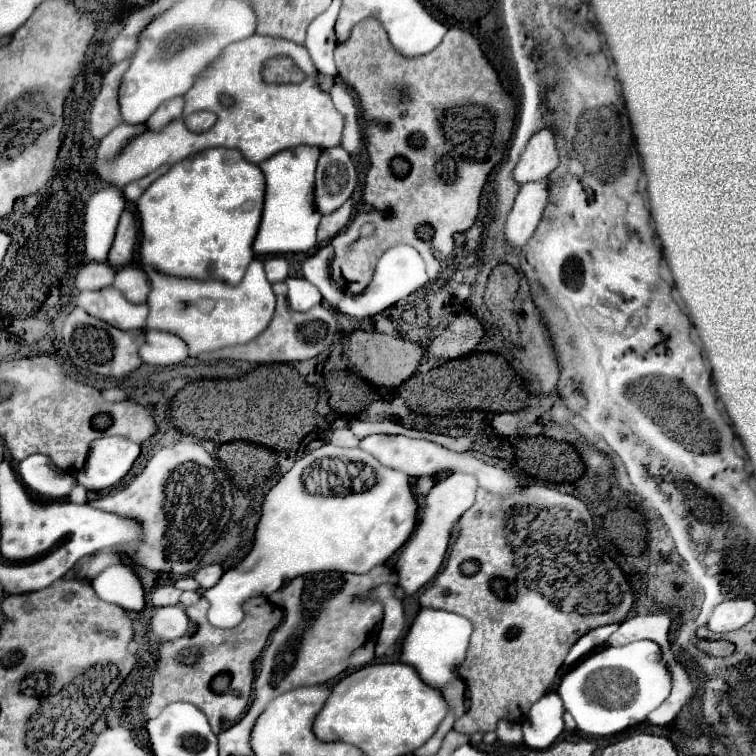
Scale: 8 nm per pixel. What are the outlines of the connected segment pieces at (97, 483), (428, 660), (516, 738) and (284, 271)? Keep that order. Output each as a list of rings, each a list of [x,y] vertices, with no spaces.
[[[102,437],[92,441],[84,469],[78,473],[78,483],[88,491],[102,491],[118,483],[140,455],[140,445],[126,437]]]
[[[420,607],[420,611],[416,613],[416,617],[402,641],[400,661],[416,667],[416,671],[428,685],[444,689],[448,681],[458,679],[456,667],[464,661],[470,633],[472,633],[472,625],[468,619],[464,619],[456,613],[442,611],[442,609]]]
[[[501,720],[496,729],[497,738],[505,744],[518,745],[523,742],[523,733],[521,725],[518,723],[510,723],[506,720]]]
[[[284,257],[266,259],[266,277],[270,283],[284,281],[288,277],[288,261]]]

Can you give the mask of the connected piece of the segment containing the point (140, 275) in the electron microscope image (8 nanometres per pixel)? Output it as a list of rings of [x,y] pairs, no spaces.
[[[132,265],[118,269],[114,285],[116,285],[116,289],[124,291],[124,295],[128,295],[128,299],[132,299],[132,303],[134,301],[146,303],[146,297],[150,293],[150,281],[148,281],[146,273],[140,267],[132,267]]]

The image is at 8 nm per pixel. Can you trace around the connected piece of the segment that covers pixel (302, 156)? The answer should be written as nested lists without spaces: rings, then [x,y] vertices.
[[[296,147],[286,149],[264,163],[260,169],[266,177],[266,201],[260,221],[260,229],[254,241],[254,251],[258,255],[274,253],[296,253],[310,251],[316,245],[316,227],[322,219],[314,203],[314,171],[320,151],[316,147]]]

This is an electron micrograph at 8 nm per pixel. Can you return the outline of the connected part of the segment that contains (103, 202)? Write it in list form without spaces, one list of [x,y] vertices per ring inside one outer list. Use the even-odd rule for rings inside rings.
[[[104,183],[86,203],[84,241],[86,257],[92,261],[106,261],[114,243],[118,219],[124,211],[124,187]]]

